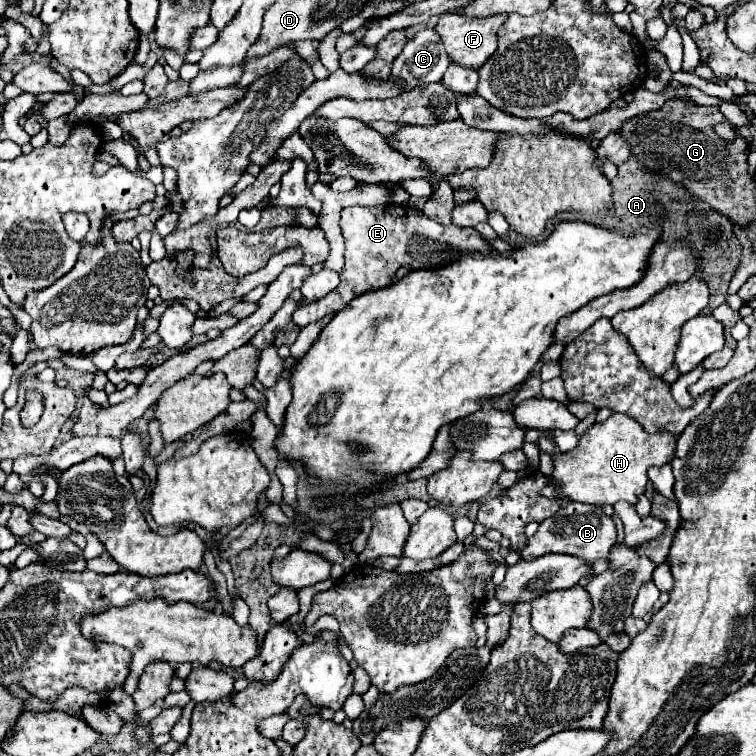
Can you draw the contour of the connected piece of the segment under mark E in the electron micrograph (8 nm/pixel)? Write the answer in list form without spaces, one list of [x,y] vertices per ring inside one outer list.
[[[388,203],[388,205],[374,205],[374,207],[360,207],[360,205],[344,207],[340,213],[340,227],[346,239],[346,253],[344,253],[346,263],[344,269],[340,271],[342,281],[336,287],[336,291],[332,291],[324,299],[316,303],[308,303],[306,307],[298,307],[294,311],[292,321],[298,327],[306,327],[308,323],[322,319],[322,315],[330,311],[344,309],[354,297],[366,291],[376,291],[386,287],[388,279],[392,279],[394,273],[404,265],[410,265],[416,271],[438,269],[466,255],[496,253],[496,249],[476,229],[440,225],[408,205]]]

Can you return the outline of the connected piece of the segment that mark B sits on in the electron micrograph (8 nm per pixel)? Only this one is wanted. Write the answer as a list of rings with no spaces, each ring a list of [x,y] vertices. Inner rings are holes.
[[[566,503],[558,513],[544,519],[538,531],[528,539],[524,551],[520,551],[522,559],[536,559],[546,553],[566,553],[572,557],[580,557],[586,563],[594,563],[598,559],[608,559],[612,545],[616,543],[616,527],[612,517],[608,517],[600,507],[584,505],[584,503]]]

